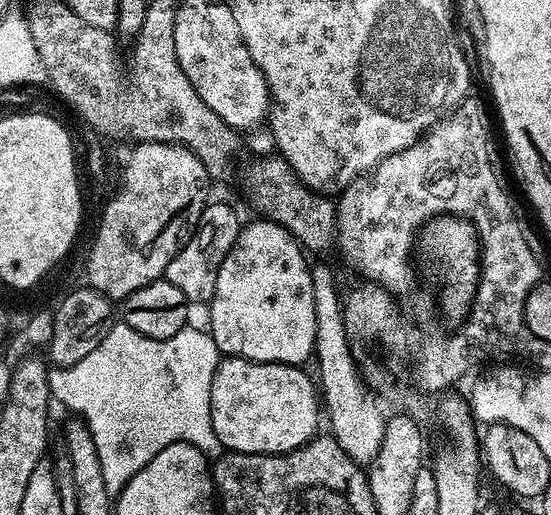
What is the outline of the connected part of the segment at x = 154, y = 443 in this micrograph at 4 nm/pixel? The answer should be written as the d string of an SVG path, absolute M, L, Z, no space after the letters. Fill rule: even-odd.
M124 324L114 325L106 334L104 340L97 345L95 352L83 356L74 366L59 366L50 369L49 392L54 399L57 398L69 410L74 410L76 417L89 427L91 436L95 440L95 448L99 452L99 465L103 467L103 480L111 494L120 493L121 489L129 483L131 476L139 472L163 448L176 442L186 442L199 448L207 456L218 455L222 451L221 441L215 436L211 423L210 396L211 380L221 359L221 353L214 342L213 335L206 329L192 330L186 328L175 332L170 338L148 338L135 332L130 326ZM143 356L153 358L153 366L157 378L149 382L145 388L137 384L137 360ZM137 398L151 398L153 402L135 402Z

